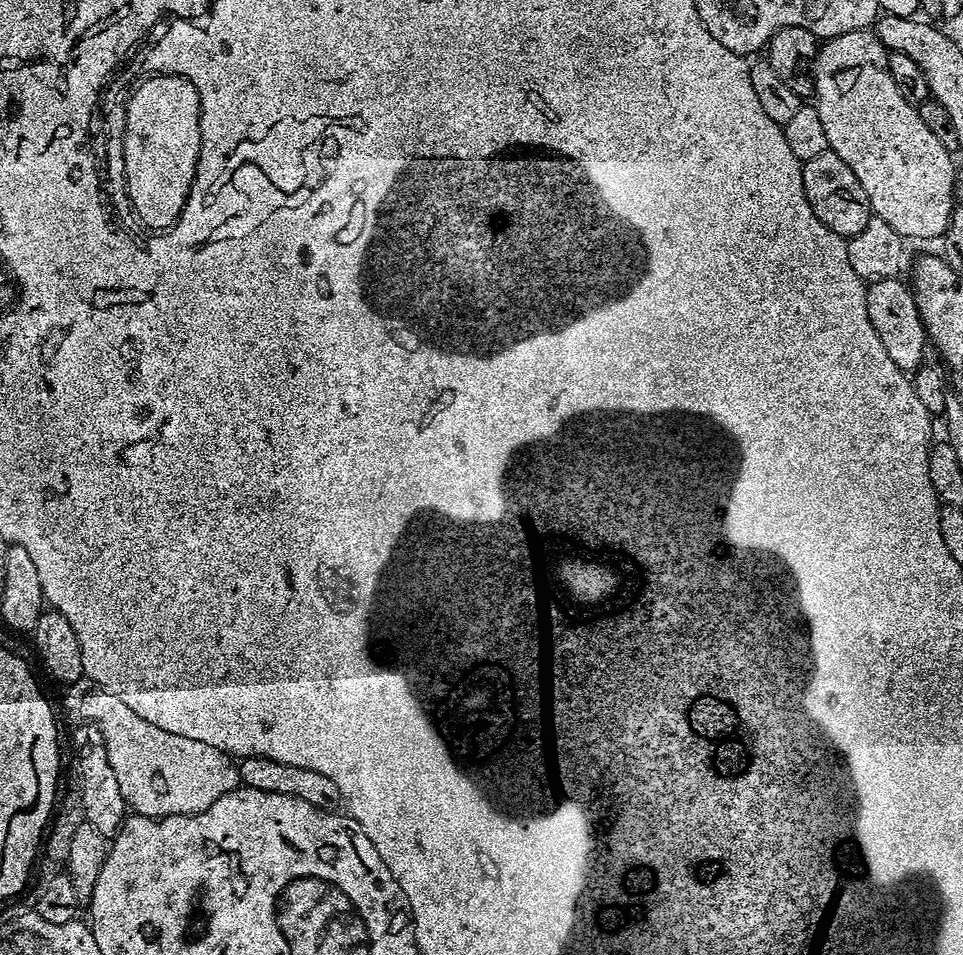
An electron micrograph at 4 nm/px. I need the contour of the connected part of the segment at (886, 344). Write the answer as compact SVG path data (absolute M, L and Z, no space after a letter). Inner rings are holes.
M895 276L871 281L866 287L866 314L870 314L870 326L874 326L874 334L878 334L890 362L894 362L898 370L911 374L925 363L926 337L916 297L913 296L911 287L902 281Z

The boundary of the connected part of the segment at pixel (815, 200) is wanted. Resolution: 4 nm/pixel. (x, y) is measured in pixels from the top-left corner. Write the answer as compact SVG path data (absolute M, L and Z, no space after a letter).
M826 151L818 154L818 158L810 158L803 161L800 173L802 174L802 186L806 194L806 202L810 202L810 210L834 234L850 238L858 234L866 227L866 222L873 218L873 210L870 206L870 198L866 198L866 190L862 190L862 182L854 178L854 170L838 158L838 154Z

